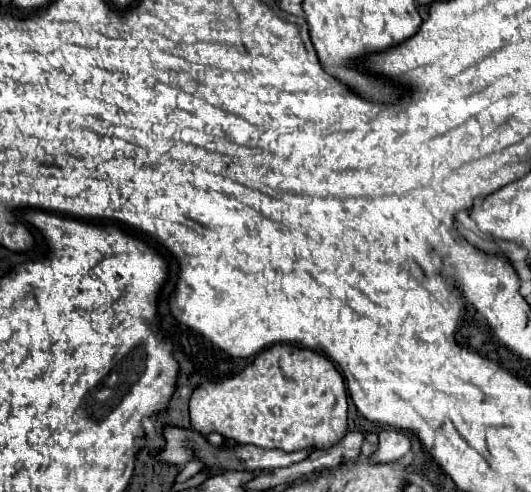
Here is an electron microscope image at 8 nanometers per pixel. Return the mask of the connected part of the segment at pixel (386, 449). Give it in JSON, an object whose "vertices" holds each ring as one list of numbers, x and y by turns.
{"vertices":[[385,429,379,433,379,445,371,455,371,463,391,463,397,457,409,453,409,449,411,449,411,441,403,431,395,433,395,429]]}

